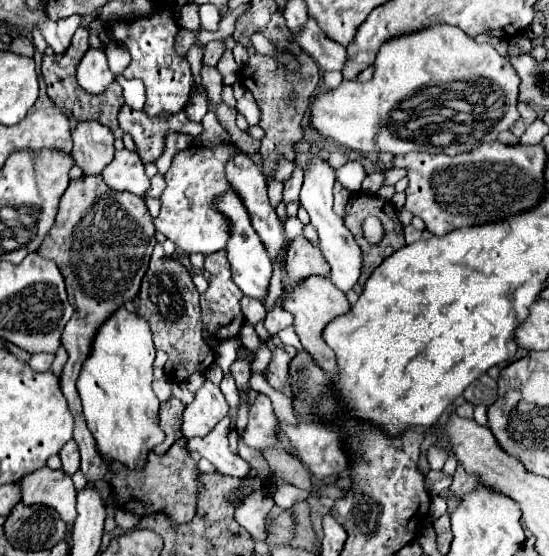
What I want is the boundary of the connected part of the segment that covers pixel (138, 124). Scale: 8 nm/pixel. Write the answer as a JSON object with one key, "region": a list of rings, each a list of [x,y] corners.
{"region":[[[123,104],[119,110],[119,128],[133,136],[139,158],[147,162],[155,162],[165,150],[165,138],[171,132],[181,132],[189,136],[201,134],[201,124],[189,122],[185,112],[177,112],[171,118],[149,118],[145,112],[135,112]]]}

